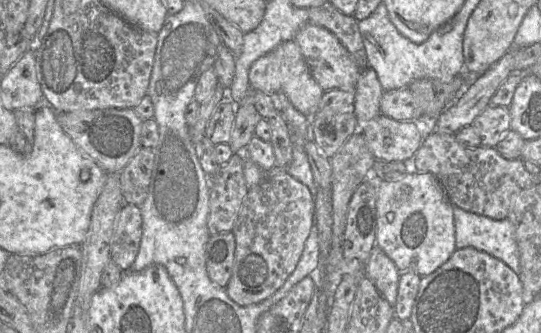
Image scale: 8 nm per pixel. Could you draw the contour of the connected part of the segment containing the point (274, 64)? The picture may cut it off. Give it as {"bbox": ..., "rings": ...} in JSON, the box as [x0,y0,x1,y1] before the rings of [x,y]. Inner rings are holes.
{"bbox":[249,40,324,117],"rings":[[[294,40],[281,43],[257,59],[249,70],[249,84],[252,91],[261,91],[270,95],[285,94],[291,104],[307,117],[317,112],[324,93],[311,75],[300,47]]]}

